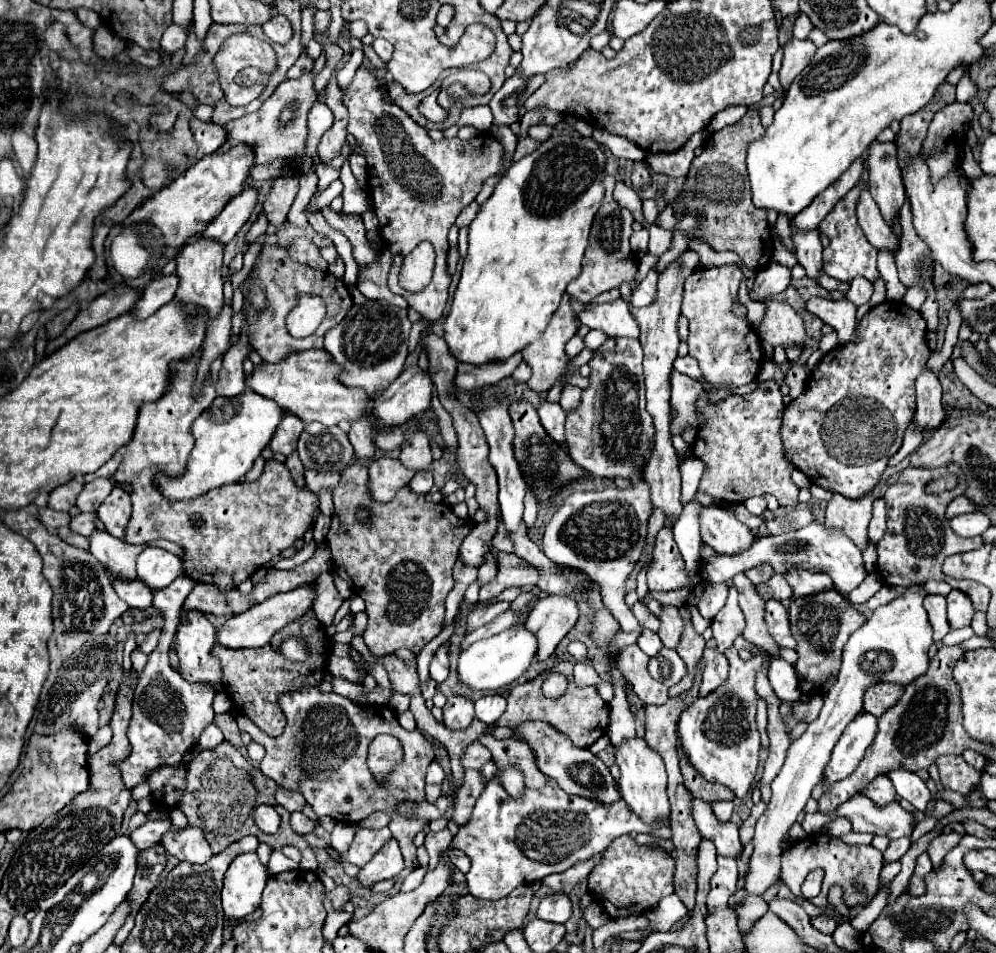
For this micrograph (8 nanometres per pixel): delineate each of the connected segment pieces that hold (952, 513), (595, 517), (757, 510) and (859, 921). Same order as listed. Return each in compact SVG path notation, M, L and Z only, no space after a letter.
M960 495L958 499L954 499L948 507L946 507L946 517L948 519L952 519L952 517L956 517L956 515L960 515L960 513L970 513L970 511L976 511L978 507L972 503L972 501L968 501L964 495Z
M630 477L630 483L632 489L576 491L554 513L542 537L544 555L556 565L584 571L600 587L602 601L620 623L620 629L628 633L636 631L640 623L624 603L624 585L640 559L648 517L652 513L650 493L644 477Z
M750 497L748 501L744 501L744 505L752 515L762 515L766 511L766 499L764 497Z
M885 887L850 921L857 933L863 934L887 904L890 889Z

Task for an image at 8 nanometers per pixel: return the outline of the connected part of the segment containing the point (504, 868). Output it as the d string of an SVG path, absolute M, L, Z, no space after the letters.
M482 733L478 737L478 741L484 747L490 749L490 753L492 753L498 769L506 767L506 765L518 765L520 767L520 771L526 777L526 795L524 795L524 799L516 799L514 801L504 791L504 787L500 785L498 779L490 781L486 785L486 789L482 791L482 795L478 797L478 801L476 801L476 807L474 807L470 823L466 827L462 827L458 831L458 835L454 837L452 847L462 849L470 857L470 861L472 861L472 867L466 873L466 883L468 883L468 889L470 889L470 893L474 897L492 899L492 901L494 899L502 899L502 897L510 895L520 885L526 885L526 883L532 883L532 881L540 881L542 877L548 877L552 873L562 873L562 871L570 869L572 865L580 863L580 861L592 859L594 855L602 853L618 835L632 833L632 831L636 831L636 833L650 831L650 827L644 825L630 811L630 807L624 801L618 801L618 803L606 807L606 805L596 803L592 799L566 795L566 791L562 791L558 787L558 783L554 783L554 779L550 779L550 777L542 775L542 771L538 771L536 763L532 761L530 747L526 747L522 741L496 739L490 733Z

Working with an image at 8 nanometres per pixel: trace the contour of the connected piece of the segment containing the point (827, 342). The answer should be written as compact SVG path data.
M832 331L831 333L822 336L820 339L819 349L823 353L827 353L839 345L837 333Z

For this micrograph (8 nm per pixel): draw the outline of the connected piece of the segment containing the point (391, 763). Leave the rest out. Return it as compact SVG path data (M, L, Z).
M378 735L370 743L368 767L378 781L384 781L388 777L388 773L398 765L400 759L402 759L402 753L400 753L398 745L392 743L390 735Z

